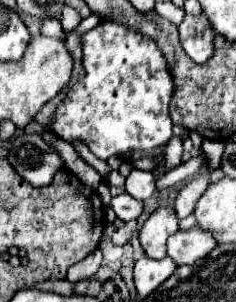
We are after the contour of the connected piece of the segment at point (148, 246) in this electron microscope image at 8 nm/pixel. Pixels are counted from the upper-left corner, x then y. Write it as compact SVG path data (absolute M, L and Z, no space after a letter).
M159 207L139 229L139 241L147 257L163 259L167 255L165 241L177 233L179 217L171 207Z

